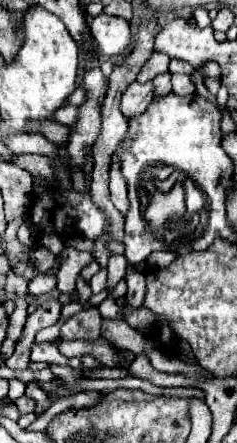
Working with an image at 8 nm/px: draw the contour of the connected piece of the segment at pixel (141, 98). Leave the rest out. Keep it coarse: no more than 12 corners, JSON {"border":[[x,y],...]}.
{"border":[[133,82],[121,110],[135,116],[153,100],[153,82]]}

